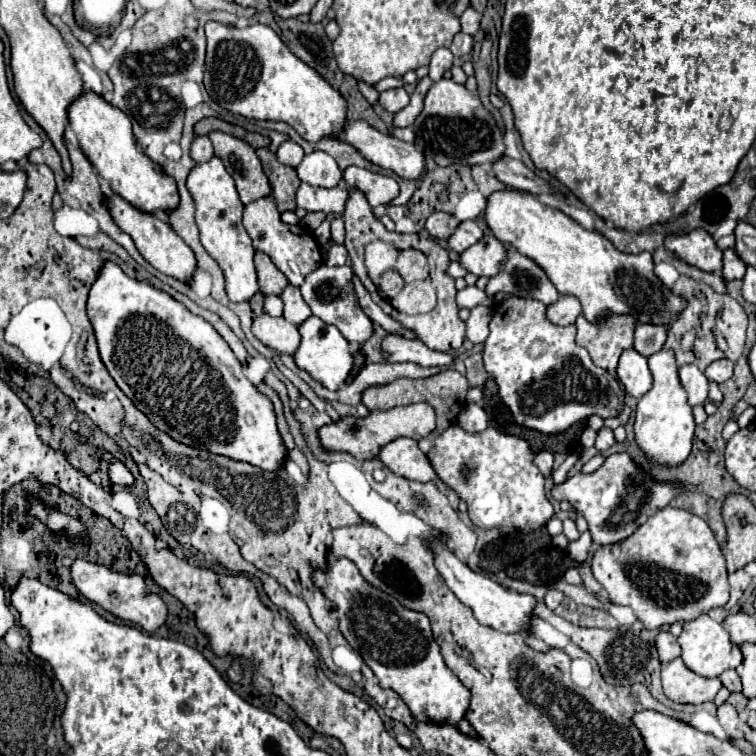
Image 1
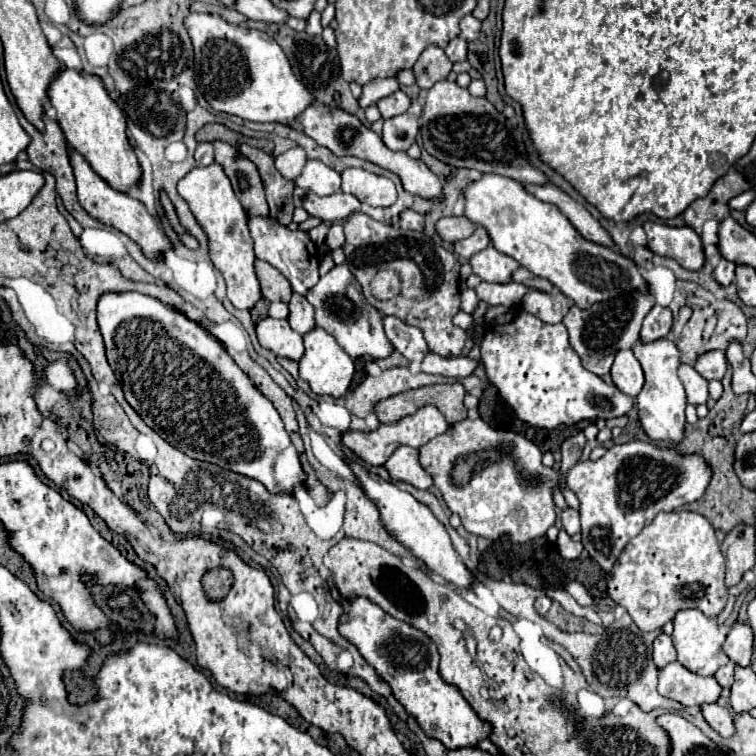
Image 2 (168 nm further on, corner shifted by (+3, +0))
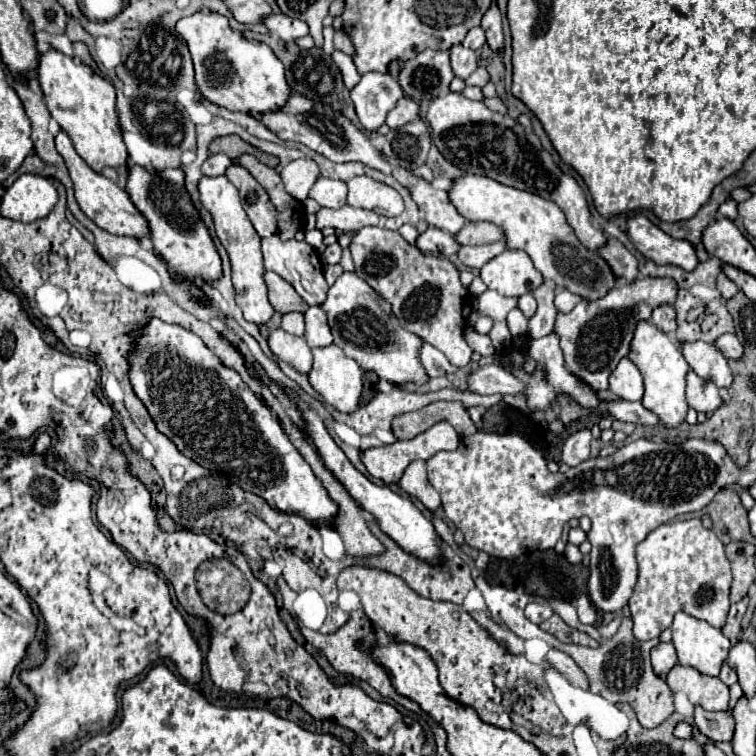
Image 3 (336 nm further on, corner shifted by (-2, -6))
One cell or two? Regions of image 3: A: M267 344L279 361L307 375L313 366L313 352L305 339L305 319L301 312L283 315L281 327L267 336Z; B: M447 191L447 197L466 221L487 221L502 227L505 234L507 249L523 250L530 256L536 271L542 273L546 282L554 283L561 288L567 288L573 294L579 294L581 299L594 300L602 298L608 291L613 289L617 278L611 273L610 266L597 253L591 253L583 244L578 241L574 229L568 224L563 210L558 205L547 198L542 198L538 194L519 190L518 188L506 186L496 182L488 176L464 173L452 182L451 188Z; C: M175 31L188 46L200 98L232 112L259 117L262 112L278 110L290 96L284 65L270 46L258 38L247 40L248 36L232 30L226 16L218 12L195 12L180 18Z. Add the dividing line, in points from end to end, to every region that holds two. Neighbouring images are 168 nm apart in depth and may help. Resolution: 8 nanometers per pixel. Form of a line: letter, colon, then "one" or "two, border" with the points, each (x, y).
A: two, border (281, 327), (290, 333), (304, 337)
B: one
C: one

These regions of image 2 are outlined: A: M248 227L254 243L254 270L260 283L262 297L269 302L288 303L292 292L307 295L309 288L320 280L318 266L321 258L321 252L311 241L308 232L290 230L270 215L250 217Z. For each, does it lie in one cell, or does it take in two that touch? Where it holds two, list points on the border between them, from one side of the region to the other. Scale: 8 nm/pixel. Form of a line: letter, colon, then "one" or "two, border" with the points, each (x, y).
A: two, border (256, 259), (268, 261), (288, 281), (292, 291)

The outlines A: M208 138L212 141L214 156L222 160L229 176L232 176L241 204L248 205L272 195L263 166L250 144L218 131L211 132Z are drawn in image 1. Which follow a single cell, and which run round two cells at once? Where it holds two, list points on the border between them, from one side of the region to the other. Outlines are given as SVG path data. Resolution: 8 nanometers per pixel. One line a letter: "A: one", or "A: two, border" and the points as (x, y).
A: one

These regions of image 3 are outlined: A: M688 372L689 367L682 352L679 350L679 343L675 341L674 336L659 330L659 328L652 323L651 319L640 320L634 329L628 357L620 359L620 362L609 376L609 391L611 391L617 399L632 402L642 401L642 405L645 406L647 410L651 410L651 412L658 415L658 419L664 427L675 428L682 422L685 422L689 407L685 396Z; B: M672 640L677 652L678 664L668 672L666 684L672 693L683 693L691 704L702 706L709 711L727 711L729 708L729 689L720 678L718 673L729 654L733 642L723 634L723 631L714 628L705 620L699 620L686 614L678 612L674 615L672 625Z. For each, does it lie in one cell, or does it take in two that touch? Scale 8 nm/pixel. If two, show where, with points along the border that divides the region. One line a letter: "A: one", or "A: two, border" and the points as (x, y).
A: two, border (628, 357), (641, 375), (644, 388), (641, 400)
B: two, border (678, 663), (689, 665), (702, 673), (717, 677)

